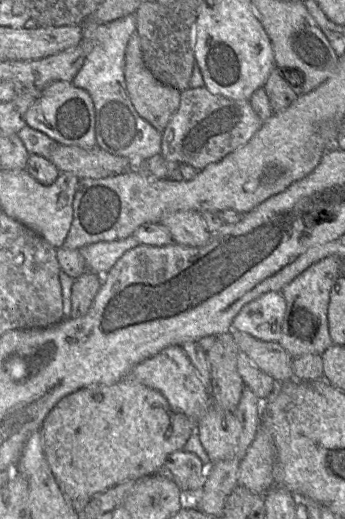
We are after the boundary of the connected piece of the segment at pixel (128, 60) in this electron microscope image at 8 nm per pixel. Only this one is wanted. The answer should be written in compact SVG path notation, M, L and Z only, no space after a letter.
M136 30L130 37L125 53L125 82L130 99L138 114L158 131L163 132L180 105L181 92L159 82L144 63L140 36Z

